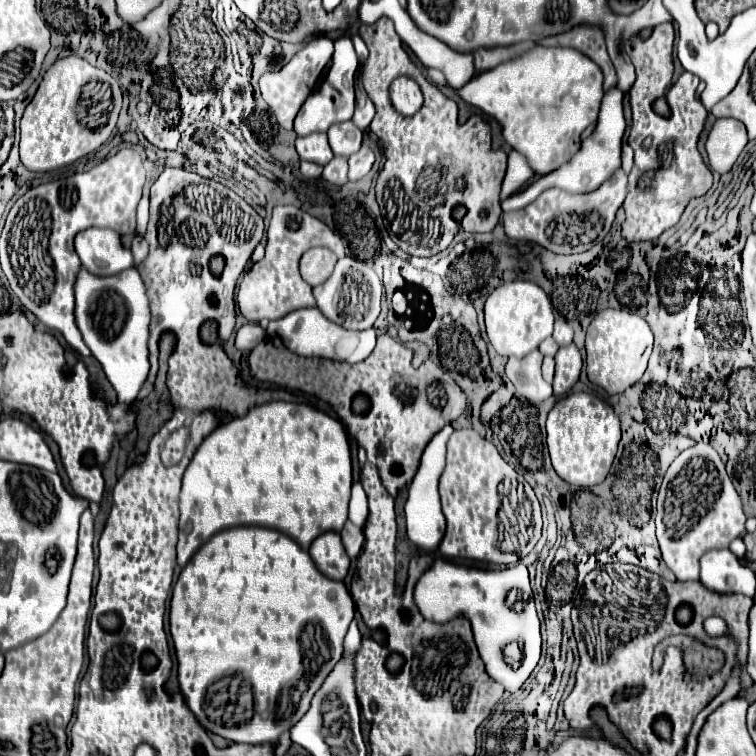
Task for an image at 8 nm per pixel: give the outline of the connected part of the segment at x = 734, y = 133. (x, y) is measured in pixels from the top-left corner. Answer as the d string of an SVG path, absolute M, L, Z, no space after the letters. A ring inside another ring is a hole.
M717 118L705 142L709 168L719 174L729 172L737 162L739 154L743 152L745 144L747 144L747 130L739 120Z

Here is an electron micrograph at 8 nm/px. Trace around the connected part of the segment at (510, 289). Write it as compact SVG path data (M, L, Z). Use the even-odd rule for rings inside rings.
M505 282L499 288L495 288L487 302L485 302L485 324L487 324L487 336L497 354L503 356L517 356L523 358L531 350L535 350L545 338L553 332L553 308L551 300L545 294L543 288L539 288L535 282ZM515 304L515 306L507 306Z

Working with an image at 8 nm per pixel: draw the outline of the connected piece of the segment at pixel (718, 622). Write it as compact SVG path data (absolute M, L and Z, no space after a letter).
M709 617L704 622L704 629L710 637L720 637L726 635L728 628L723 619L719 617Z

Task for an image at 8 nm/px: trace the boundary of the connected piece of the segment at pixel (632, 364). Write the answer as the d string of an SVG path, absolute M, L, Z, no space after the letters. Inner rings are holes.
M607 308L593 318L587 330L585 349L587 378L605 388L607 394L621 394L643 376L653 350L653 332L635 312Z

